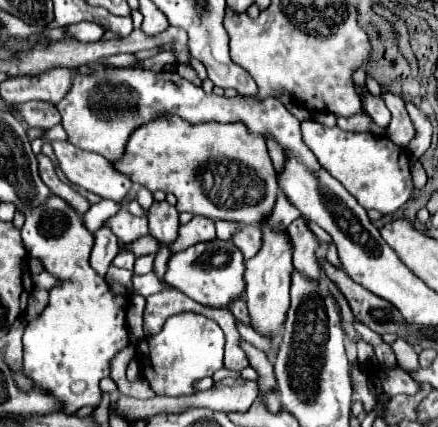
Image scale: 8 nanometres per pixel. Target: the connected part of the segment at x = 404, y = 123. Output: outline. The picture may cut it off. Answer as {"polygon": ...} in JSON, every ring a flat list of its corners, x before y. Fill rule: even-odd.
{"polygon":[[390,92,382,94,388,110,392,112,392,122,390,126,386,128,386,136,398,144,398,146,406,146,412,138,414,138,414,126,410,122,410,116,406,112,406,106,404,106,404,100,400,96,394,96]]}

